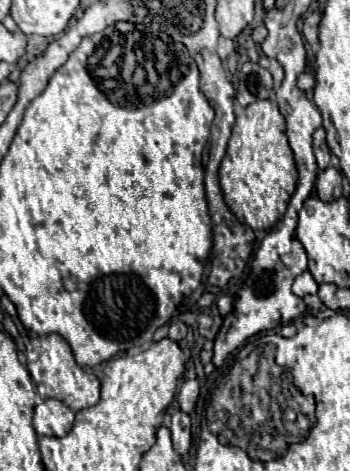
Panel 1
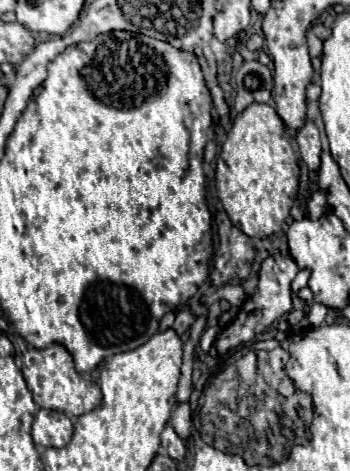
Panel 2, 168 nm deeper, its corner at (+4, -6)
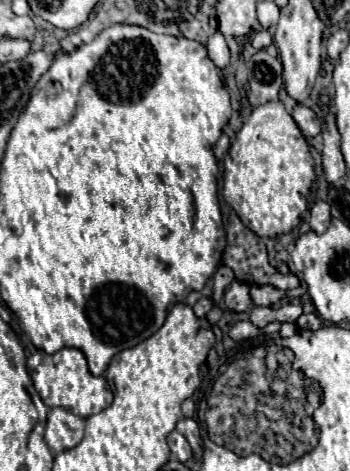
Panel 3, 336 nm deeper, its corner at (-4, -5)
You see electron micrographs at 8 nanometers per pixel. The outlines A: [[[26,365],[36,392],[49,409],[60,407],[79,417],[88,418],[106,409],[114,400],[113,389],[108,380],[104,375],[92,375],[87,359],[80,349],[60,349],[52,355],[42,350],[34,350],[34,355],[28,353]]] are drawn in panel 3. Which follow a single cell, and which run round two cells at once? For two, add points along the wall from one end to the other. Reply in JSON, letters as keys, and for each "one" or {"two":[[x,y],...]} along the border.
{"A":"one"}

